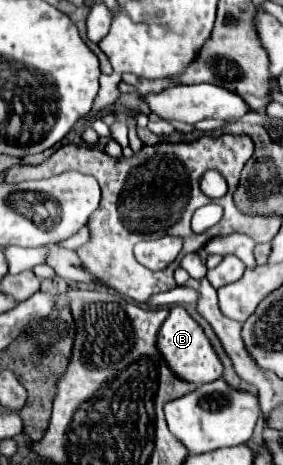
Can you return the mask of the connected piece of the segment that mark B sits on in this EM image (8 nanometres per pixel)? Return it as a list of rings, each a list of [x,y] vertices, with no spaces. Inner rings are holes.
[[[173,306],[169,312],[169,318],[163,322],[161,330],[159,330],[159,338],[157,338],[157,346],[163,354],[163,358],[167,360],[169,368],[183,380],[187,382],[195,382],[195,384],[203,384],[203,382],[213,382],[217,378],[221,378],[223,374],[223,364],[217,356],[217,352],[213,350],[207,334],[203,332],[203,328],[189,316],[189,312],[183,306]]]

